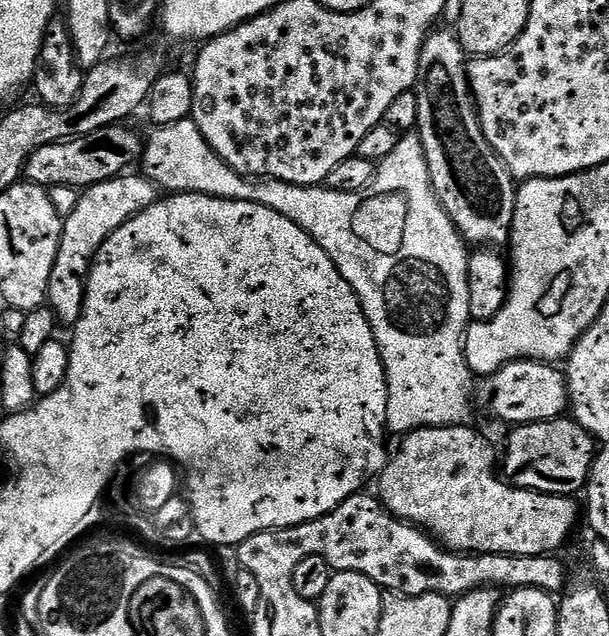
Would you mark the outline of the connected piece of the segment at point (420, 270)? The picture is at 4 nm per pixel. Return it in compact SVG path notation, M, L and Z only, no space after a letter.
M191 117L178 120L174 124L157 126L153 131L152 136L147 136L144 145L142 174L145 179L156 184L161 192L178 195L182 193L198 193L199 195L209 195L210 197L222 197L223 199L233 199L234 201L250 201L258 205L266 205L270 209L282 213L282 217L290 217L290 221L294 221L294 225L298 225L298 229L305 231L314 241L318 241L318 245L322 245L322 249L326 249L326 257L330 257L330 261L334 261L338 273L342 273L342 277L346 277L346 285L350 285L350 289L354 289L354 293L366 313L366 321L370 321L374 341L380 346L380 356L386 373L386 389L388 390L386 421L388 422L388 431L391 434L396 434L396 437L403 437L423 427L454 427L467 424L471 420L468 418L472 415L472 403L474 407L474 376L464 356L464 335L467 333L469 322L472 319L472 314L470 313L470 281L468 280L468 257L470 251L465 244L464 238L460 235L460 230L456 228L454 221L450 221L446 209L440 204L438 197L434 193L430 173L426 165L426 153L422 149L419 134L401 134L394 153L390 153L390 157L386 157L378 164L374 181L365 191L342 193L341 191L330 190L327 185L303 187L302 185L283 183L277 179L257 181L248 178L247 175L238 174L234 169L230 169L230 165L226 165L226 161L222 161L222 157L218 157L218 153L214 153L214 149L210 149L206 137L202 137L202 129L198 129L198 125Z

